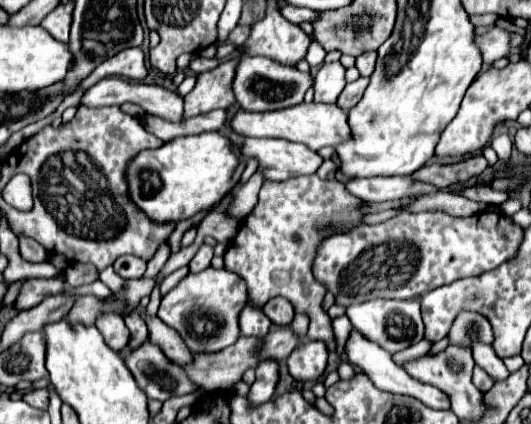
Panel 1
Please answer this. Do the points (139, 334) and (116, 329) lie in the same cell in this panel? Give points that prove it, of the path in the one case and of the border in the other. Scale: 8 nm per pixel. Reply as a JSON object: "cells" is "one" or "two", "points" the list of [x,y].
{"cells":"two","points":[[124,315],[124,320],[126,321],[127,327],[130,331],[130,337],[128,338],[128,346]]}

